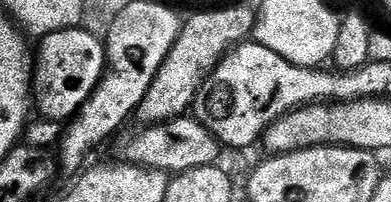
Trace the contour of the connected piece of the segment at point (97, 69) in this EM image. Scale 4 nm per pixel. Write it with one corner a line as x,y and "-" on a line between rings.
85,26
49,32
40,37
38,44
41,45
35,48
31,96
36,111
38,108
44,119
68,121
89,101
107,71
105,43
100,35
97,37
95,33
88,32

